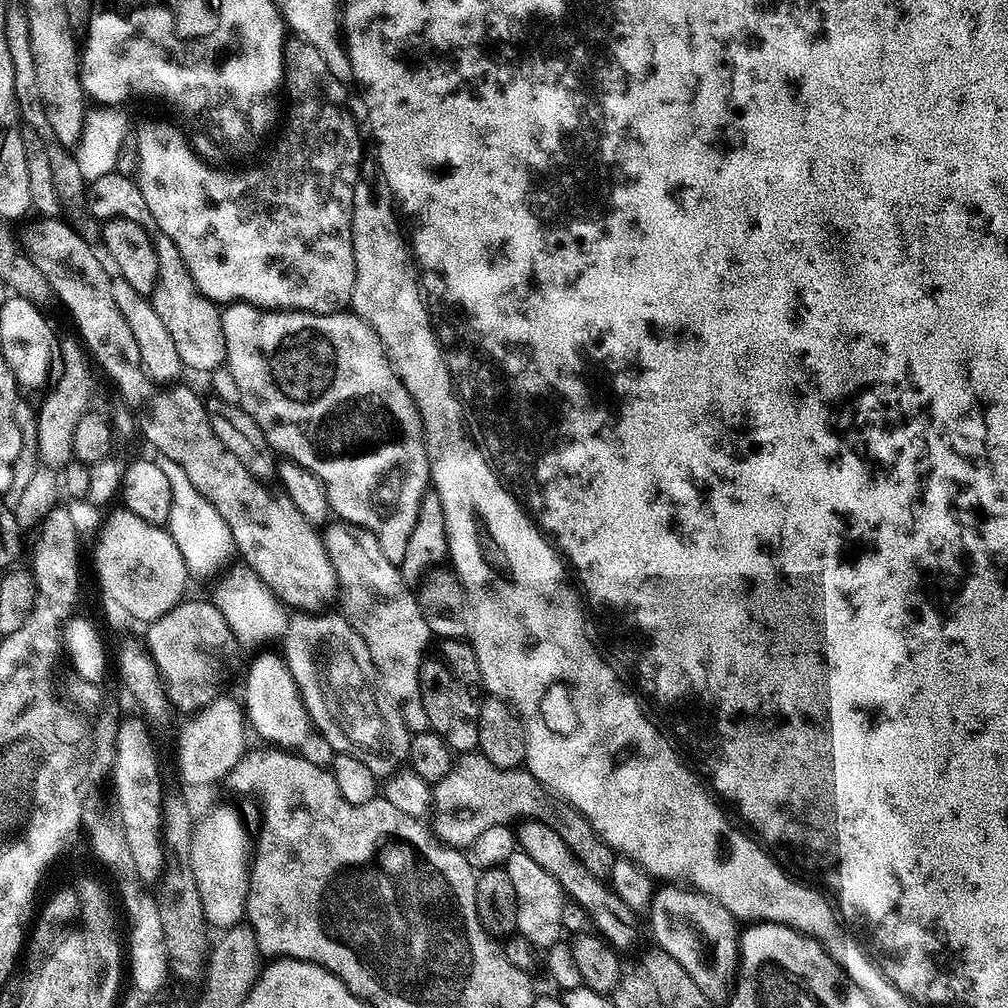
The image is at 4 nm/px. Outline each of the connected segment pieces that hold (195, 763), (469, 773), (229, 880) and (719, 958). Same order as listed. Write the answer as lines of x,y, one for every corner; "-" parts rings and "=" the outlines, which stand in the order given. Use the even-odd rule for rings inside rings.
222,694
187,720
178,736
178,768
181,778
190,786
208,786
222,777
225,779
247,749
243,705
237,699
235,701
=
479,752
463,753
453,761
446,776
434,784
431,811
432,835
451,848
467,849
488,827
508,824
516,816
550,826
595,877
604,880
612,873
616,859
612,848
597,835
580,811
553,795
526,768
496,767
=
216,808
205,824
197,823
192,834
188,856
197,879
202,910
207,923
216,930
232,928
245,919
244,903
248,897
250,871
250,836
244,833
244,824
232,808
=
684,886
660,887
653,891
650,909
652,936
656,939
653,941
666,950
670,958
679,962
682,970
686,970
694,982
698,982
698,990
702,990
702,994
706,994
713,1005
723,1005
731,997
740,959
736,917
730,914
730,910
726,910
726,906
703,892
689,890

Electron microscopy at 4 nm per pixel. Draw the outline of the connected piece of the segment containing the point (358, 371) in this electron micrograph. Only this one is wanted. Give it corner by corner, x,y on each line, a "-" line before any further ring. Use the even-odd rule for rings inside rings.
229,304
220,313
222,318
222,334
226,342
226,367
234,376
241,394
239,407
260,427
259,435
263,437
269,448
281,457
298,462
306,470
310,470
324,483
328,495
328,507
339,519
349,520
352,524
360,524
378,538
378,546
382,546
382,554
390,558
397,566
406,558
406,546
410,543
410,533
414,531
414,521
418,518
418,502
430,488
428,474
428,451
424,445
424,427
420,411
416,408
414,398
402,386
398,374
393,370
384,353
378,334
361,316
351,311
331,312
320,316
316,312
290,312
287,310
269,310
258,308
254,304

